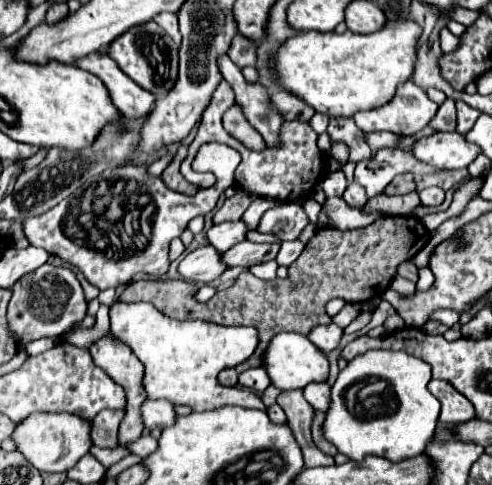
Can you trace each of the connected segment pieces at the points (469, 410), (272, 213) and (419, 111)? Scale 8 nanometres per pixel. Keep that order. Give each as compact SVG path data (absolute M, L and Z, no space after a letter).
M430 380L428 388L442 404L440 424L452 426L452 424L462 424L474 418L472 402L466 396L462 396L458 390L454 390L454 386L450 386L446 380Z
M280 204L272 210L268 210L260 224L258 224L258 232L270 232L274 236L278 236L280 240L296 240L298 234L310 224L304 208L300 204Z
M408 80L408 82L398 86L392 102L380 106L380 108L374 108L374 110L354 114L354 122L362 132L386 130L386 132L392 132L392 134L398 134L398 136L410 136L410 134L426 128L430 124L430 120L434 118L436 110L438 110L438 104L434 104L420 86L416 86L412 80Z

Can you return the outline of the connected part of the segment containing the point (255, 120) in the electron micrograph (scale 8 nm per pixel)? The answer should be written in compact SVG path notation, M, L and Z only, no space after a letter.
M228 56L218 58L218 68L222 70L224 80L228 80L234 88L236 102L242 106L242 112L246 112L246 118L250 118L250 124L262 134L266 144L276 146L282 116L274 106L270 106L270 96L260 84L248 84L236 64Z

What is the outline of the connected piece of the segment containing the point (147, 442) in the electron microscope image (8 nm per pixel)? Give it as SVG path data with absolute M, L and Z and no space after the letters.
M144 434L140 440L136 440L134 444L128 444L128 450L132 454L138 454L140 458L146 458L152 454L152 450L156 448L156 438L152 438L150 434Z

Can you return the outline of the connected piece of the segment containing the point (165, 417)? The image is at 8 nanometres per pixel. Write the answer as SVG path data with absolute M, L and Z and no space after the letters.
M148 400L142 404L142 418L146 428L166 428L174 424L176 410L172 402L166 400Z

